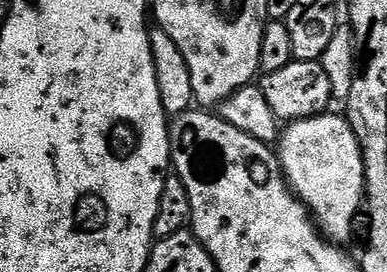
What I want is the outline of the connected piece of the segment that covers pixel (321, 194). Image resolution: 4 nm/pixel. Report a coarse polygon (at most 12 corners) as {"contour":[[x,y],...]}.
{"contour":[[342,113],[277,139],[287,185],[332,244],[365,206],[365,164]]}

